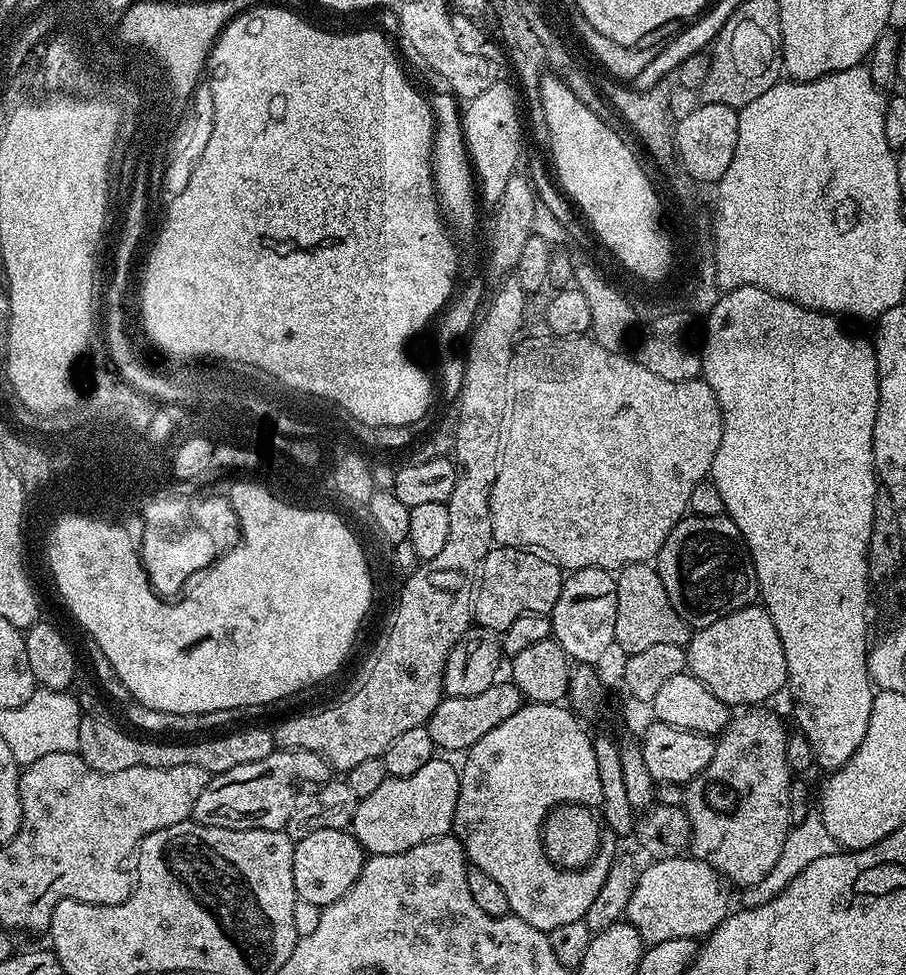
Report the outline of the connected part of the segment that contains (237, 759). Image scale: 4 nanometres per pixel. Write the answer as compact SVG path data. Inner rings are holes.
M81 715L78 726L78 755L94 770L114 774L118 770L130 770L134 766L150 766L151 768L169 768L170 766L194 766L200 768L205 774L215 774L234 770L234 766L246 766L246 762L262 762L274 750L274 736L271 731L264 728L248 728L245 732L232 732L229 736L216 736L213 740L200 740L197 744L159 744L159 739L144 738L139 740L128 732L123 732L116 724L103 720L100 716Z

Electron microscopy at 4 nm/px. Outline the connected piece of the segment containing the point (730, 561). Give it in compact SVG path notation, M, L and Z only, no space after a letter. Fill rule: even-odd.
M726 514L714 518L685 515L674 526L674 530L670 530L660 553L654 558L654 567L662 578L662 586L666 586L670 606L674 606L674 610L678 610L678 614L690 626L712 624L727 611L737 612L749 607L760 591L752 555L748 552L738 526L734 526L734 522Z

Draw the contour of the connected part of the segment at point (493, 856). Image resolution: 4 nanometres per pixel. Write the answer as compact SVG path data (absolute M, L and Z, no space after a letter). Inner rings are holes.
M525 703L506 722L494 726L490 734L482 734L463 757L464 768L459 769L460 789L454 810L454 835L464 847L464 855L471 867L486 870L510 902L510 913L522 918L530 926L549 933L554 926L582 920L594 903L610 866L617 859L617 837L608 834L601 839L600 848L588 865L579 870L565 870L550 863L544 852L542 829L548 813L561 804L599 805L602 801L602 778L598 778L598 758L594 754L594 740L580 725L577 713L571 707L559 704Z

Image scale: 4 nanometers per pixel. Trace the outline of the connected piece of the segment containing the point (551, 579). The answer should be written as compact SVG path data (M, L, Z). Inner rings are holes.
M489 548L486 558L480 563L480 571L472 597L472 619L479 627L489 628L502 634L514 618L522 614L551 613L558 594L562 594L565 573L559 564L547 556L526 548Z

